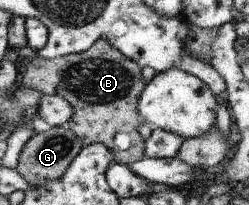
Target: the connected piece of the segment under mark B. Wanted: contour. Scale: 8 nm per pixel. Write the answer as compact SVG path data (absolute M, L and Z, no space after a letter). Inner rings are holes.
M104 38L95 41L93 47L83 53L73 53L61 58L35 57L27 65L25 73L20 78L20 84L33 87L42 94L60 95L71 105L73 116L67 126L74 135L77 135L82 147L87 147L91 143L103 143L113 153L115 162L125 165L146 158L145 141L137 131L137 127L145 123L138 111L141 93L146 85L142 77L142 69L137 66L137 63L111 47Z

